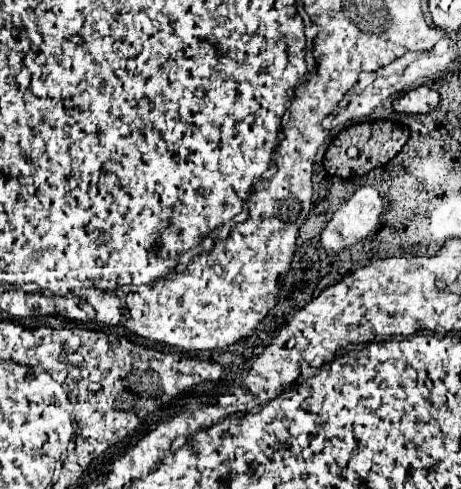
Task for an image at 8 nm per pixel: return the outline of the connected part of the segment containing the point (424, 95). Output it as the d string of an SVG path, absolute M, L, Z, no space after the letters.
M427 86L413 88L393 102L393 110L401 114L423 114L439 104L439 94Z

